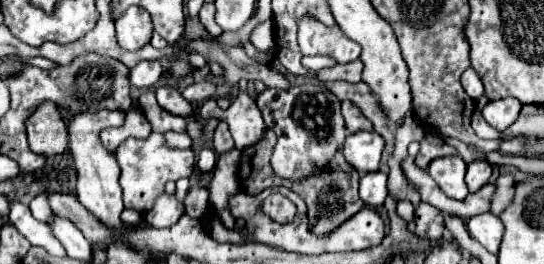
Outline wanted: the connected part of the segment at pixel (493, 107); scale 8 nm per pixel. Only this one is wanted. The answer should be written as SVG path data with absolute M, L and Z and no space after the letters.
M500 98L500 100L488 102L482 108L482 116L484 116L484 120L492 128L496 128L498 132L502 132L502 130L510 128L516 122L520 108L522 108L522 104L516 98Z

